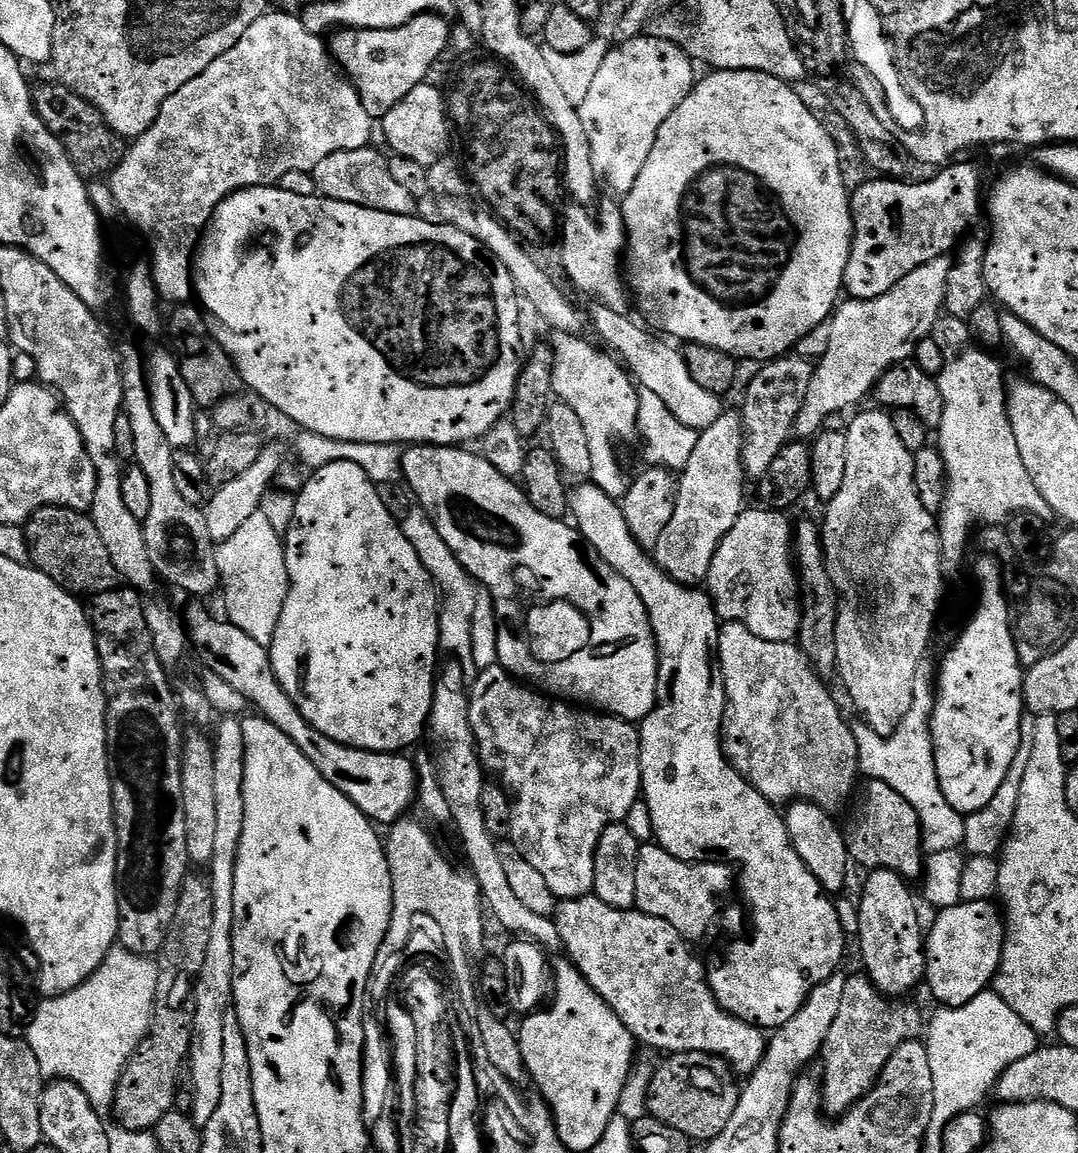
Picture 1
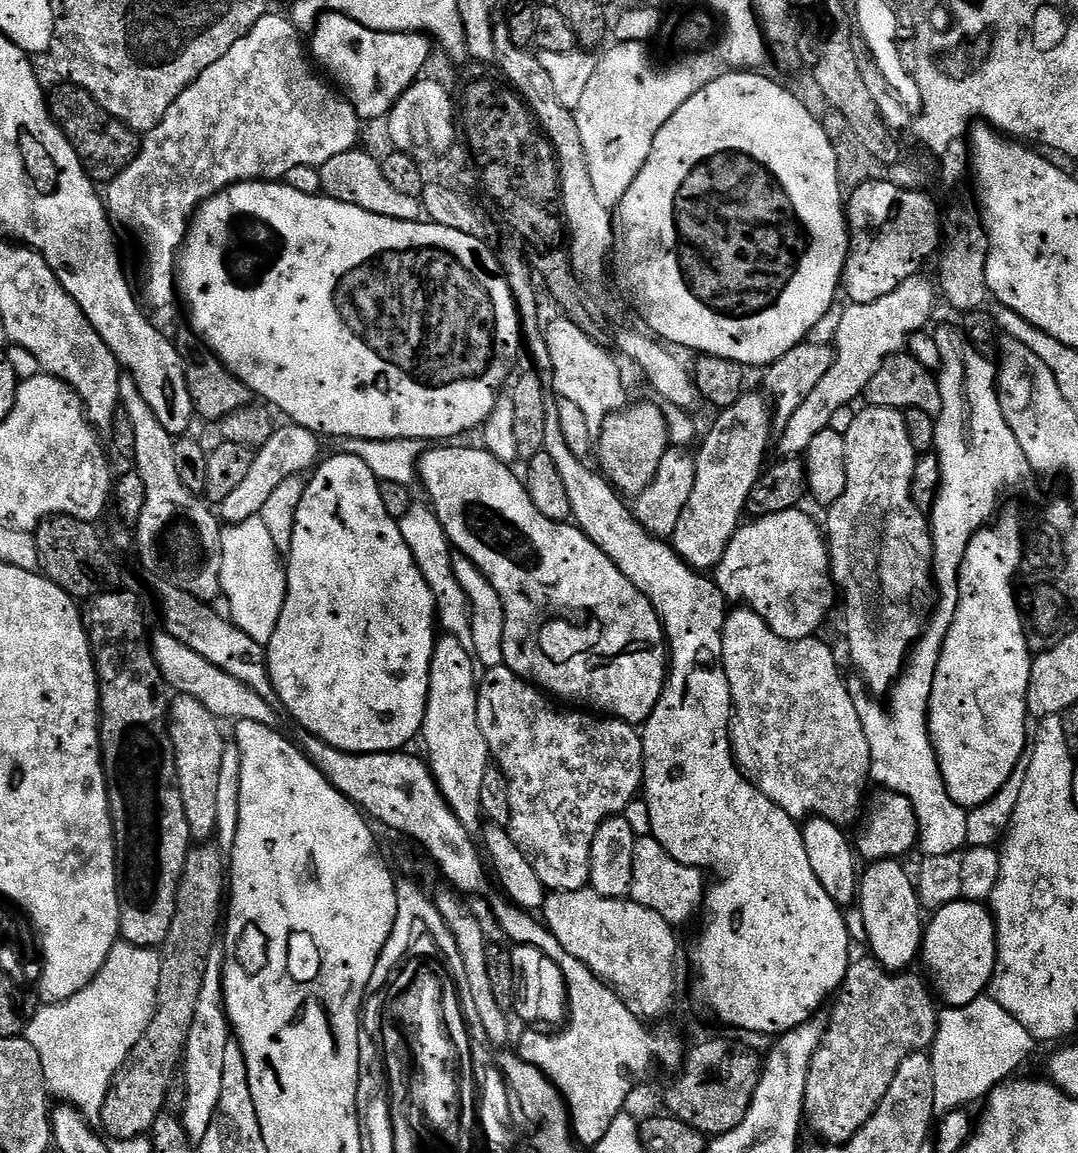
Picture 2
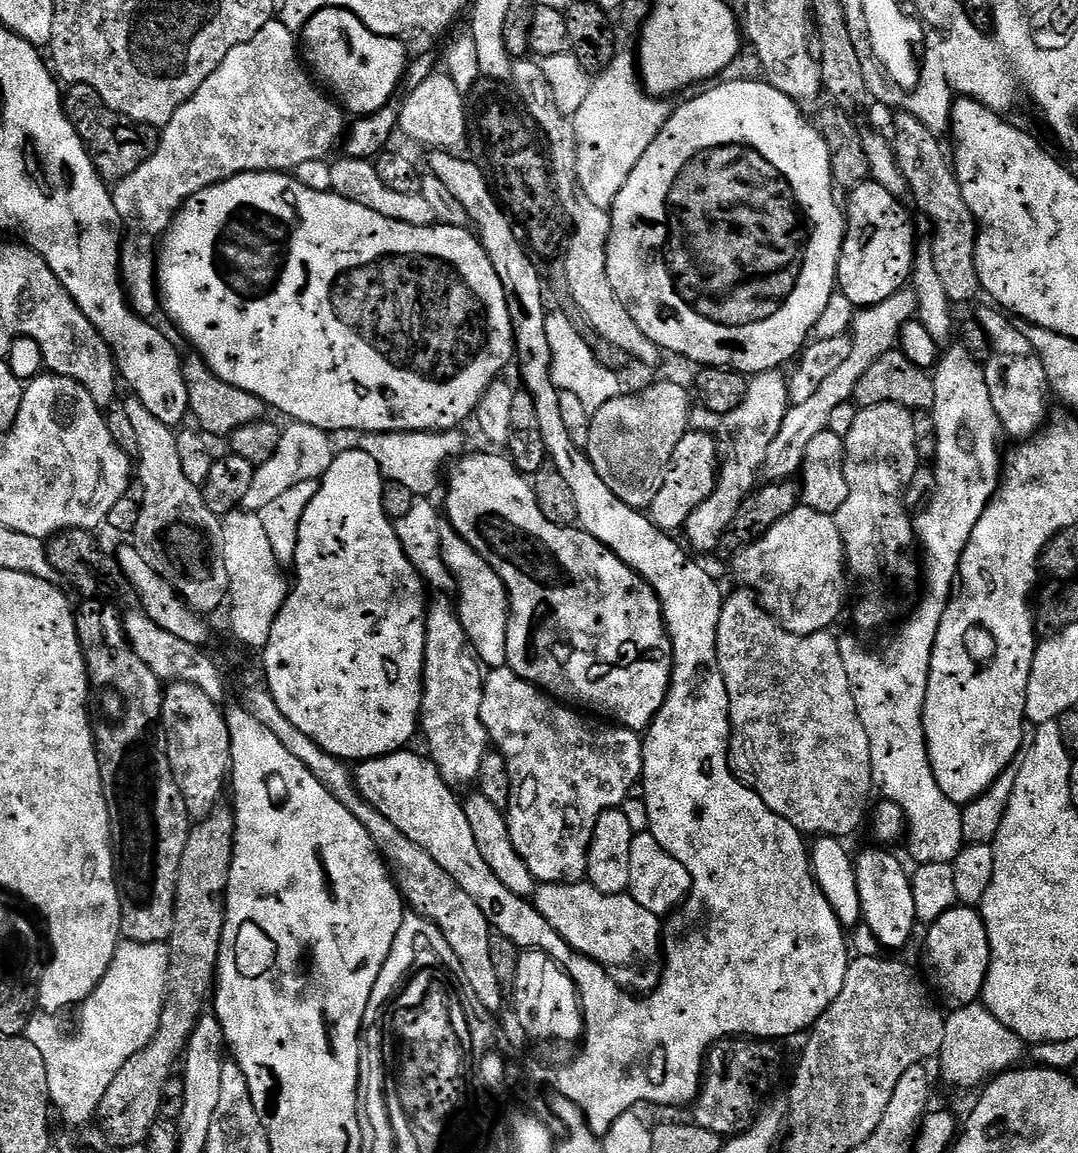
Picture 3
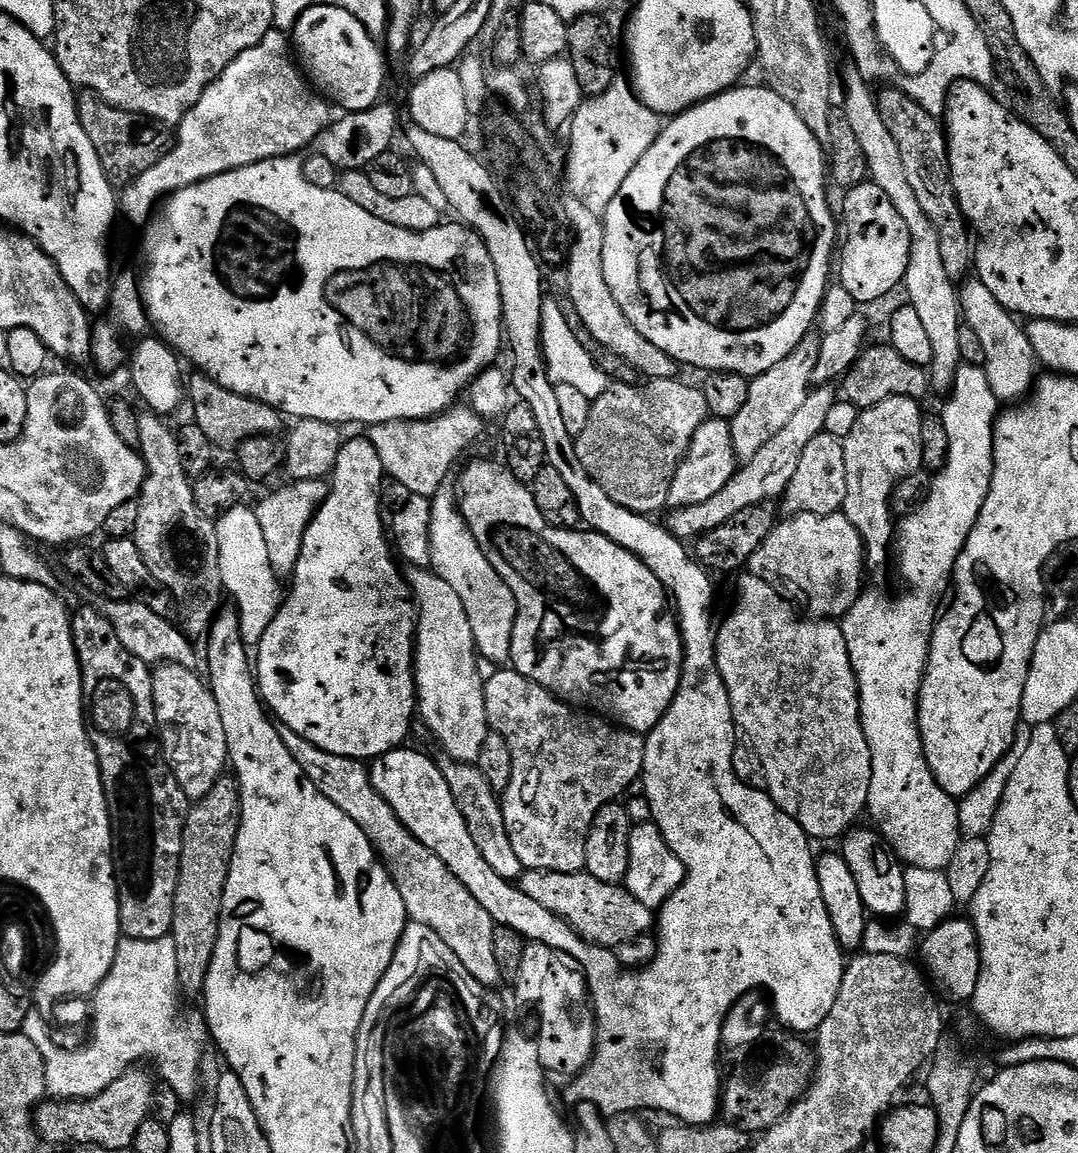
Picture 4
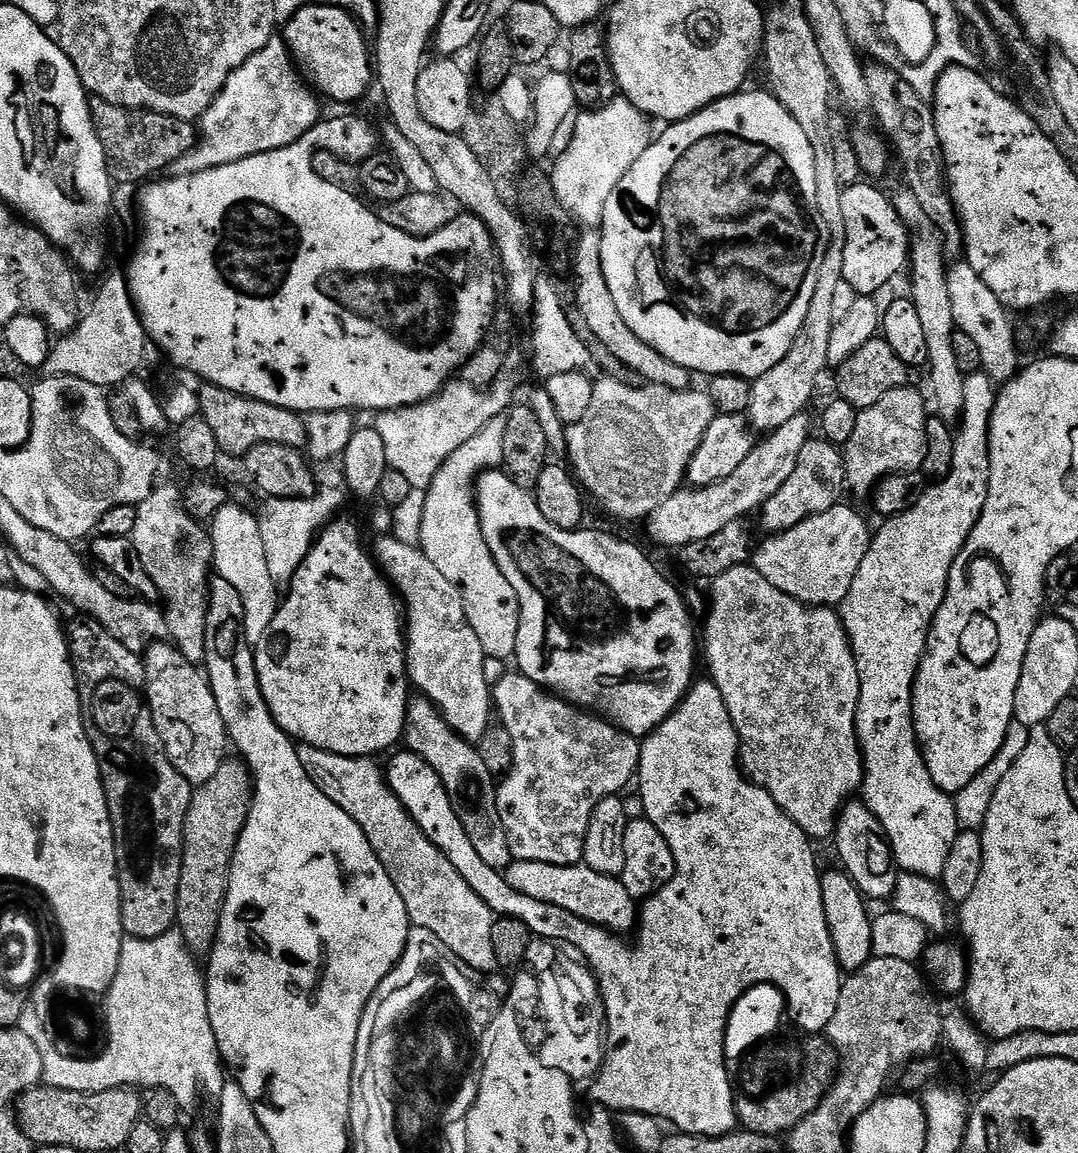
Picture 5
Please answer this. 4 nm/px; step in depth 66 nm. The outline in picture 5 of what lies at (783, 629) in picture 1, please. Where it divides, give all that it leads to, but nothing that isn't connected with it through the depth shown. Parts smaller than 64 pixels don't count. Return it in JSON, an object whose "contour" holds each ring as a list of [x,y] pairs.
{"contour":[[[841,502],[835,504],[830,510],[826,510],[822,514],[818,514],[814,518],[806,518],[806,522],[798,522],[798,526],[794,526],[785,532],[777,532],[767,537],[768,541],[764,545],[755,549],[754,555],[750,561],[753,568],[758,570],[758,574],[762,574],[762,578],[766,578],[766,582],[770,582],[770,586],[778,586],[778,590],[782,590],[782,594],[790,594],[790,598],[794,598],[803,604],[810,604],[813,608],[830,608],[839,606],[846,598],[846,594],[850,594],[850,582],[854,582],[854,574],[858,574],[858,566],[862,566],[862,558],[866,558],[868,546],[872,543],[873,533],[868,532],[868,524],[855,512],[852,508],[847,508],[847,503]]]}

